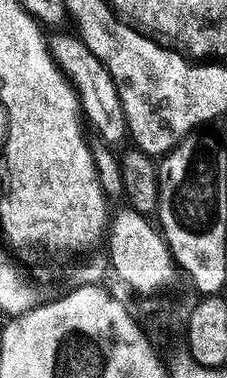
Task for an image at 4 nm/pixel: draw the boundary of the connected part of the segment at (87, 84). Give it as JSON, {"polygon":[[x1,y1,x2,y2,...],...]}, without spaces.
{"polygon":[[64,30,47,37,48,49,51,50,57,66,63,70,76,97,80,99,80,110,87,127,96,131,95,139,109,146,117,146,129,139,126,114,122,110,122,98,118,98,118,90,114,86,114,78,110,78,110,70,90,54,90,46,82,42,77,35,64,33]]}

